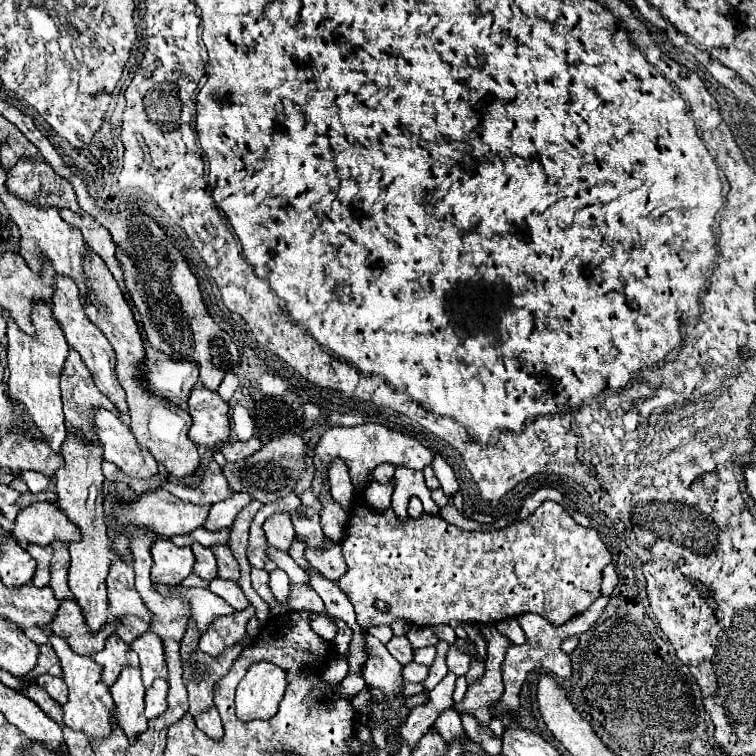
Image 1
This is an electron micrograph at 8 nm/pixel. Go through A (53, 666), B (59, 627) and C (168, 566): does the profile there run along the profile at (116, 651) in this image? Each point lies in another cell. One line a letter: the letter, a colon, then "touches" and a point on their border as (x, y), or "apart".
A: apart
B: touches (104, 642)
C: apart

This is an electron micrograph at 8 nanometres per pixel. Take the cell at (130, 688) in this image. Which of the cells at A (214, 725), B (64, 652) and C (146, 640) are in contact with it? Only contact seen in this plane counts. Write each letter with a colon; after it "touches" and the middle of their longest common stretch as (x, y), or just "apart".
A: apart
B: touches (112, 699)
C: touches (141, 678)

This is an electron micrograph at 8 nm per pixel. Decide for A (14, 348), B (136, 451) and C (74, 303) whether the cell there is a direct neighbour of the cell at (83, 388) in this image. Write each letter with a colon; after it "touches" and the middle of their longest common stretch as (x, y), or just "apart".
A: touches (60, 390)
B: touches (96, 415)
C: touches (94, 382)

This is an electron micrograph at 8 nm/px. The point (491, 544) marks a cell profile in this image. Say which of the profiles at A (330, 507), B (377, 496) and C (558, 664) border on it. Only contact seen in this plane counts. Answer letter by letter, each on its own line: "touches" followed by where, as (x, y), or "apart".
A: touches (345, 529)
B: touches (374, 509)
C: touches (565, 621)

